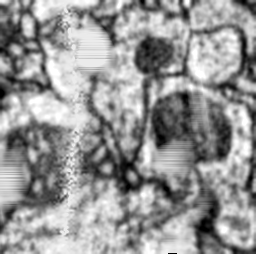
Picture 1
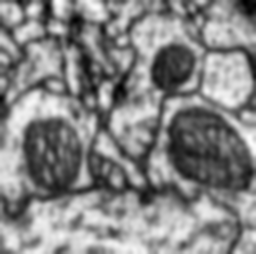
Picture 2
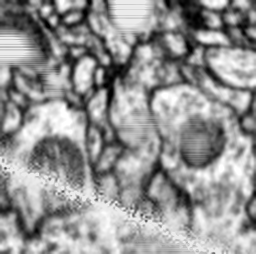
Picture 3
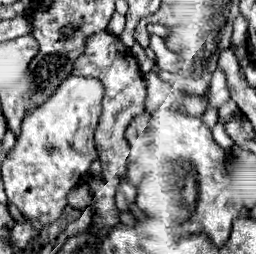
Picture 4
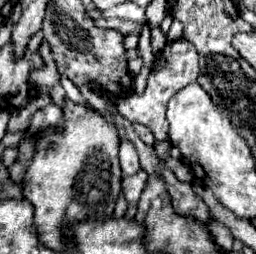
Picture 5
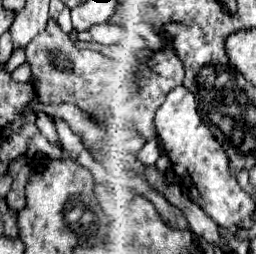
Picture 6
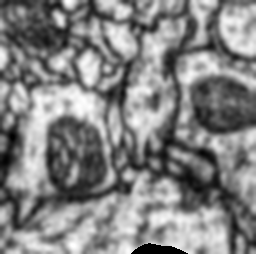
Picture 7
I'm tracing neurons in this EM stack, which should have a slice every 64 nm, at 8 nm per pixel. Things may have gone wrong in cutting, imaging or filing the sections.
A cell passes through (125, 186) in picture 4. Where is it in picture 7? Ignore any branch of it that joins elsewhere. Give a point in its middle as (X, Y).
(129, 176)

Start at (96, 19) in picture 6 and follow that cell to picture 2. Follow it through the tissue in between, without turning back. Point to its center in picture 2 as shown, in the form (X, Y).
(62, 8)

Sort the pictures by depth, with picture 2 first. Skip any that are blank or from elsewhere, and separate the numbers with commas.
2, 1, 7, 3, 4, 5, 6

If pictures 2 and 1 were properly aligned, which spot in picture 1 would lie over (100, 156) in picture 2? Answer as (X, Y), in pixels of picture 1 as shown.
(88, 134)

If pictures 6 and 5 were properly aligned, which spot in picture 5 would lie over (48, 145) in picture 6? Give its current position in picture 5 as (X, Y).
(68, 118)

